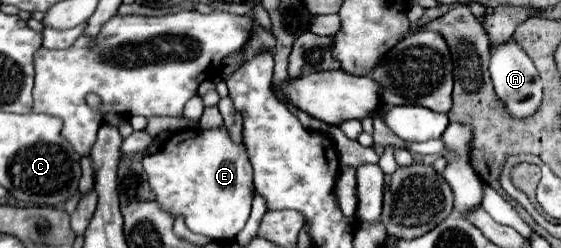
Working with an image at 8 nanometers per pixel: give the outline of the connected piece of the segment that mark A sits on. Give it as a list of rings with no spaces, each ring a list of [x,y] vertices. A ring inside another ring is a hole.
[[[515,40],[491,46],[489,72],[491,72],[491,80],[495,84],[497,96],[507,104],[511,114],[515,114],[517,118],[523,118],[523,116],[531,116],[531,112],[535,112],[535,108],[539,108],[539,104],[541,104],[539,72],[533,66],[531,58],[525,54],[525,50]]]

